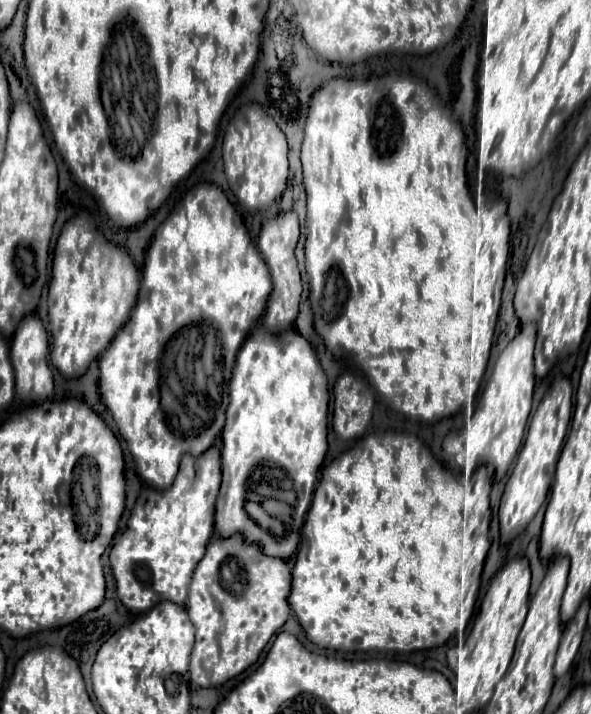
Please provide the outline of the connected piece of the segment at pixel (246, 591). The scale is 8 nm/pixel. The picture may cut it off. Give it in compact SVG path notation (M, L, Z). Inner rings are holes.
M217 535L209 541L207 545L207 553L205 557L199 561L195 573L193 573L193 581L189 585L189 593L187 593L187 601L185 601L185 611L191 619L191 623L195 625L195 647L193 647L193 653L191 653L191 663L189 663L189 679L193 685L197 687L219 687L223 685L225 681L237 677L239 673L243 673L247 667L251 667L253 663L257 663L261 651L265 649L265 645L269 643L269 639L285 625L289 613L291 613L291 607L287 603L287 597L289 597L289 589L291 589L291 573L289 573L289 567L283 559L275 559L275 557L267 557L263 555L255 545L245 545L241 537L231 537L231 539L219 539Z

